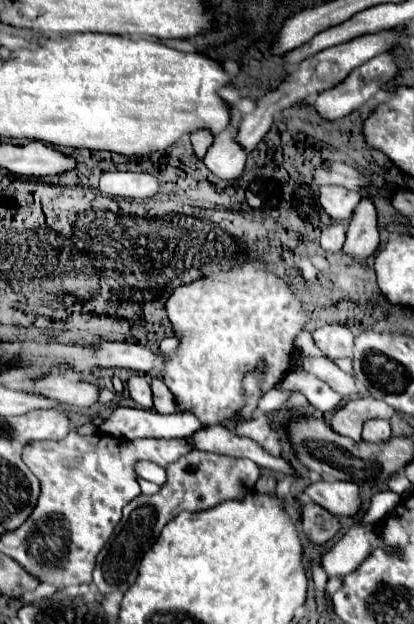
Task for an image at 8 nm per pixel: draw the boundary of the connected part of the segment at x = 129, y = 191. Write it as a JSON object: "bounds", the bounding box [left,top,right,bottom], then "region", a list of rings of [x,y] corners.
{"bounds":[99,172,157,200],"region":[[[111,172],[101,176],[99,190],[119,198],[141,198],[147,200],[157,194],[157,178],[151,174],[133,172]]]}

